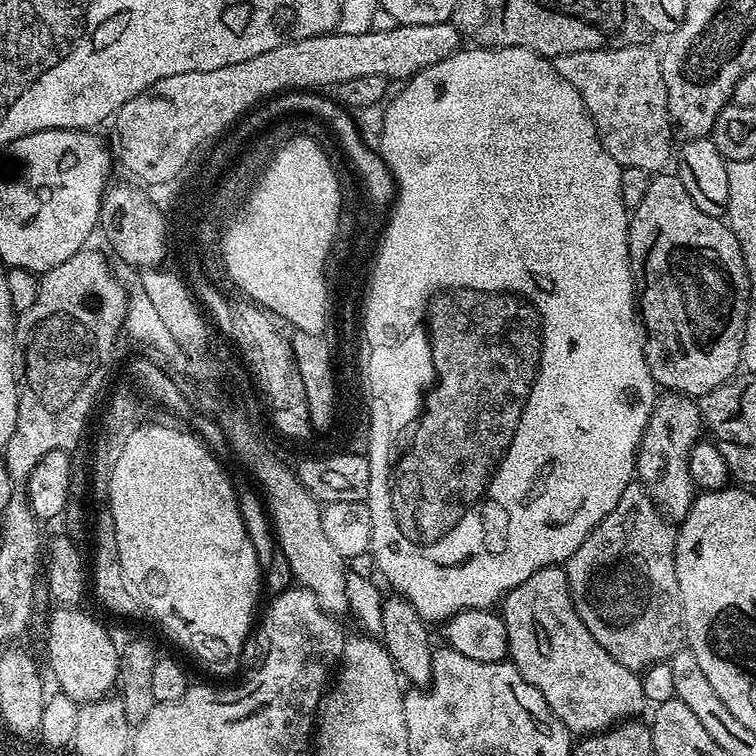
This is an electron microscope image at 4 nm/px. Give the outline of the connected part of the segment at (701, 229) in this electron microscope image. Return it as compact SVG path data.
M653 175L646 198L642 198L637 208L631 209L628 256L633 269L644 268L644 284L642 280L638 288L638 316L645 335L644 357L652 379L661 389L699 398L741 371L742 338L754 286L748 281L742 246L738 246L738 238L734 238L727 223L719 216L698 210L679 175L664 175Z

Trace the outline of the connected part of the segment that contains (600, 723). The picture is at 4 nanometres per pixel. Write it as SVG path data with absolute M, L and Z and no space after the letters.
M563 567L543 568L538 570L538 574L530 574L530 578L526 578L526 582L522 582L522 586L514 586L514 590L507 592L503 598L502 615L508 631L508 655L511 663L515 664L517 670L522 674L522 678L526 678L526 682L530 682L530 686L534 686L542 694L542 698L546 698L546 704L550 706L552 713L567 726L569 732L583 738L589 734L607 732L608 729L616 727L617 724L641 715L640 711L643 710L644 706L646 707L641 677L626 666L622 666L622 662L610 658L610 654L606 654L606 650L602 646L598 646L598 642L594 642L594 634L590 634L590 630L586 630L582 618L578 618L578 610L568 592L568 575L565 574Z

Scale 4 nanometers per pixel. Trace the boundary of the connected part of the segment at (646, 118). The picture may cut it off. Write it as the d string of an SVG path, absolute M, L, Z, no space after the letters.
M639 43L631 44L628 48L603 48L602 50L582 50L574 54L562 54L555 57L554 67L556 73L566 78L566 82L570 82L574 90L578 90L608 153L623 167L641 168L656 174L663 169L660 167L667 162L668 155L671 152L673 155L674 132L668 118L668 95L666 82L662 82L660 56L644 47L643 43Z

